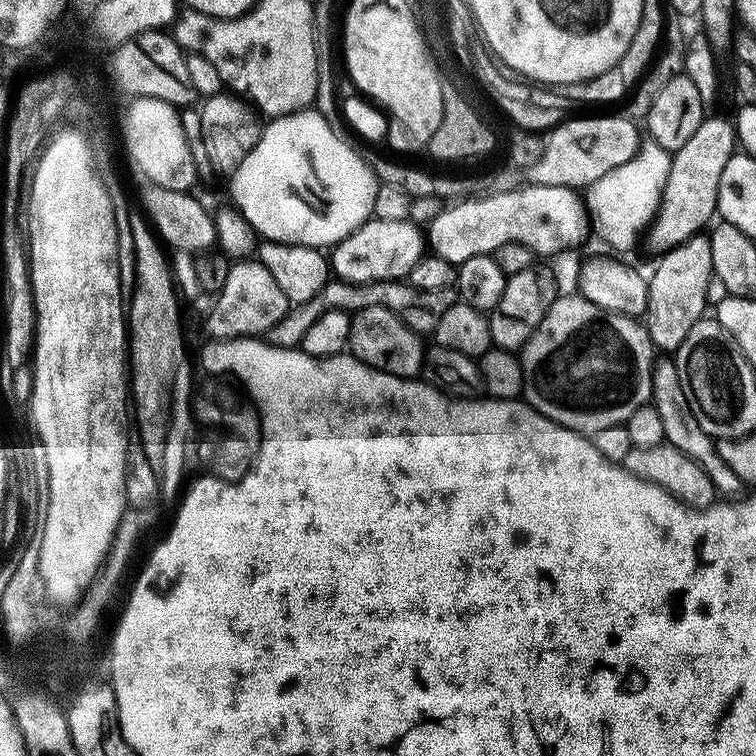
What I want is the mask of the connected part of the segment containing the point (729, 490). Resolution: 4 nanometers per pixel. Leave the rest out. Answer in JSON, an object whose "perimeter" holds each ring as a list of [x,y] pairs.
{"perimeter":[[[660,358],[652,365],[652,399],[651,407],[658,410],[658,418],[662,418],[662,430],[667,443],[673,444],[682,454],[689,456],[695,464],[710,478],[710,482],[716,487],[717,493],[732,498],[736,491],[742,488],[738,474],[726,466],[726,462],[718,454],[717,441],[698,426],[698,418],[694,418],[694,410],[690,410],[690,402],[686,402],[686,390],[682,390],[682,378],[678,378],[675,359]]]}

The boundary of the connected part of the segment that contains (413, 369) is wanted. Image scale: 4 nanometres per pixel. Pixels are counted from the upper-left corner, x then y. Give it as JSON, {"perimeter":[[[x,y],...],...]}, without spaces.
{"perimeter":[[[366,306],[357,312],[351,313],[350,338],[347,351],[356,356],[366,366],[382,370],[386,374],[395,376],[407,376],[416,378],[421,375],[424,367],[424,354],[426,344],[423,344],[421,333],[415,332],[408,325],[399,312],[391,308],[378,306]]]}

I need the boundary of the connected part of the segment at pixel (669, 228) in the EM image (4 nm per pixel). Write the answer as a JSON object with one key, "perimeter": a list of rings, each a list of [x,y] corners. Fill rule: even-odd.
{"perimeter":[[[709,115],[698,126],[698,130],[694,130],[694,138],[690,138],[686,146],[672,153],[672,166],[654,226],[667,249],[686,243],[689,238],[703,233],[713,223],[718,212],[718,182],[722,178],[722,170],[726,170],[726,162],[730,162],[737,148],[733,121]]]}

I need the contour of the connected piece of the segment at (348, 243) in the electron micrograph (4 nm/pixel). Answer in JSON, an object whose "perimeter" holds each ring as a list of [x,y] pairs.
{"perimeter":[[[373,218],[331,249],[330,268],[348,284],[381,284],[387,280],[400,282],[425,252],[425,237],[411,220],[382,222]]]}

